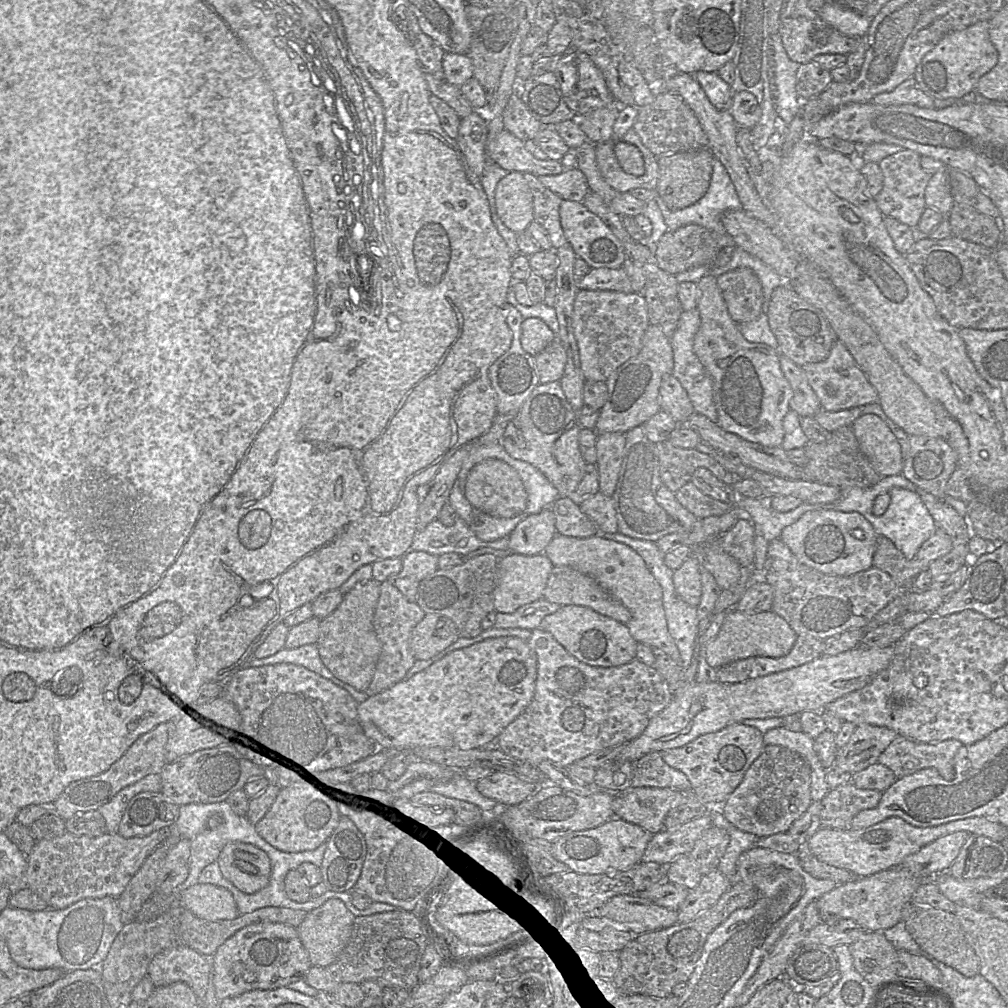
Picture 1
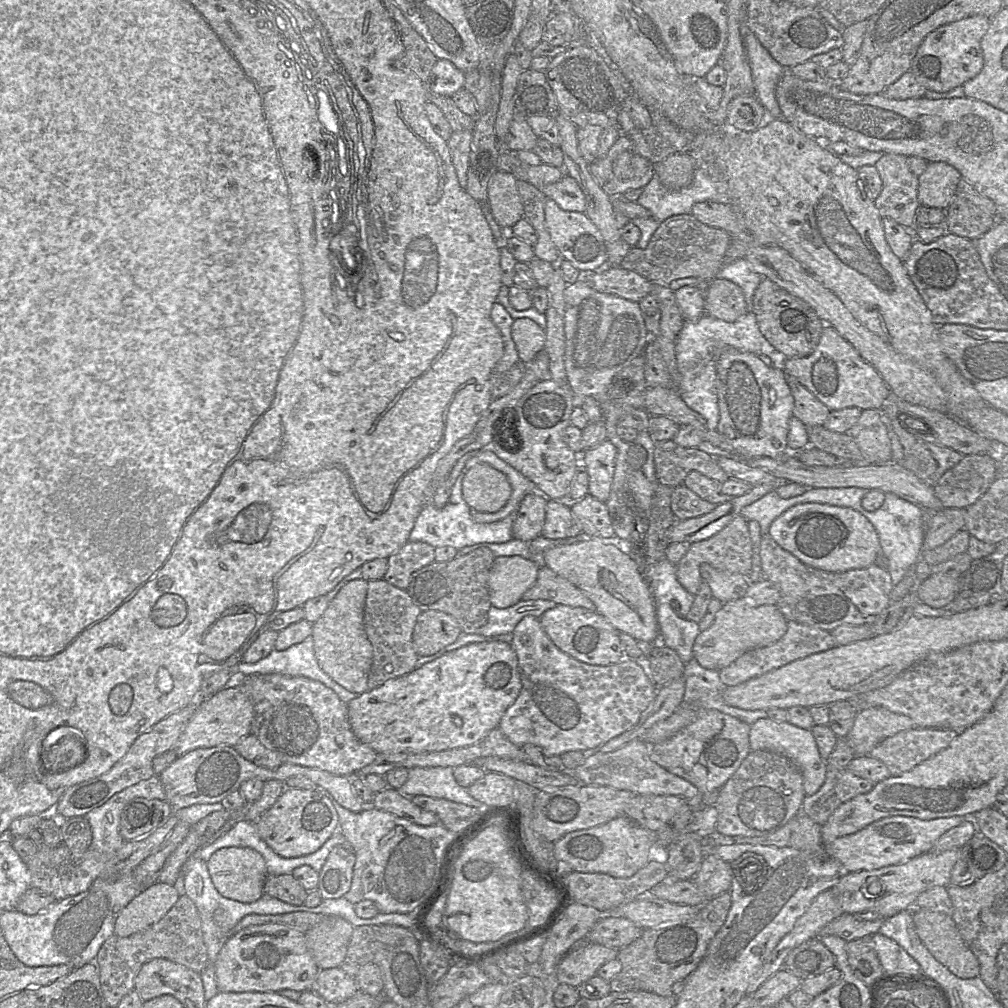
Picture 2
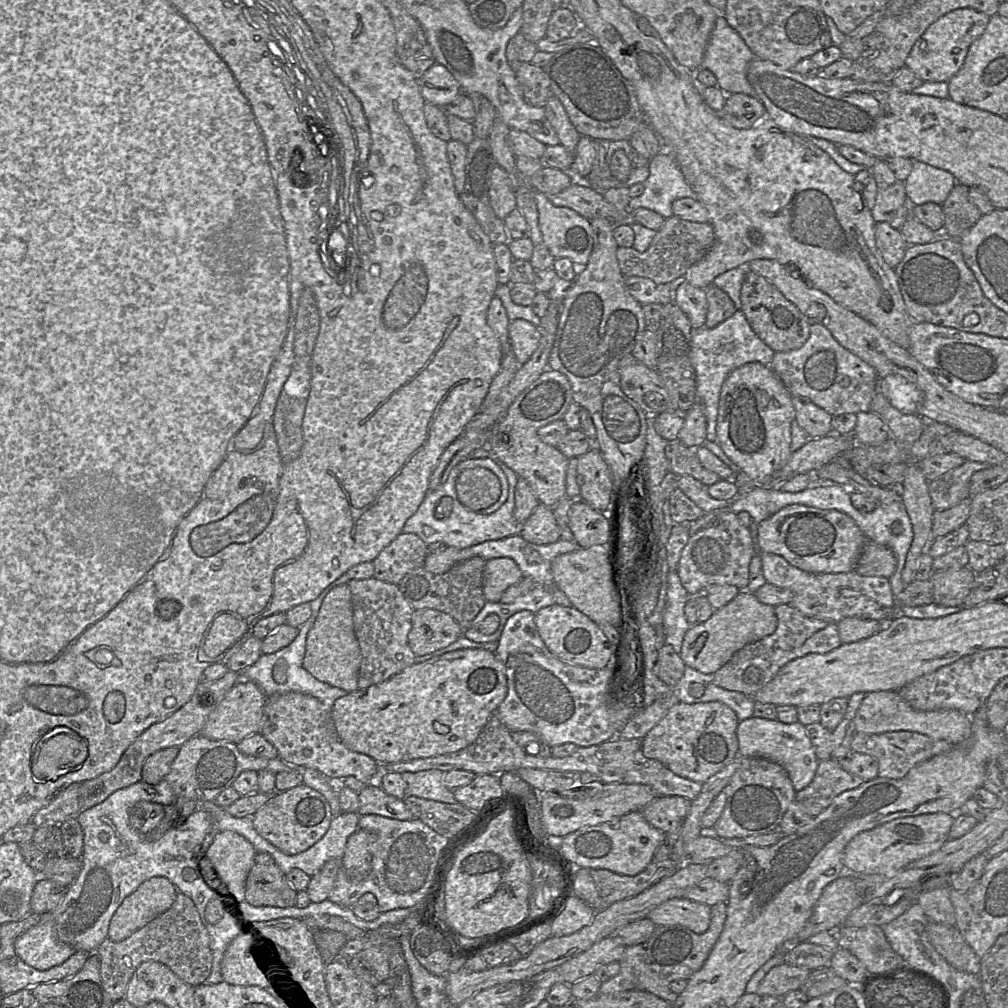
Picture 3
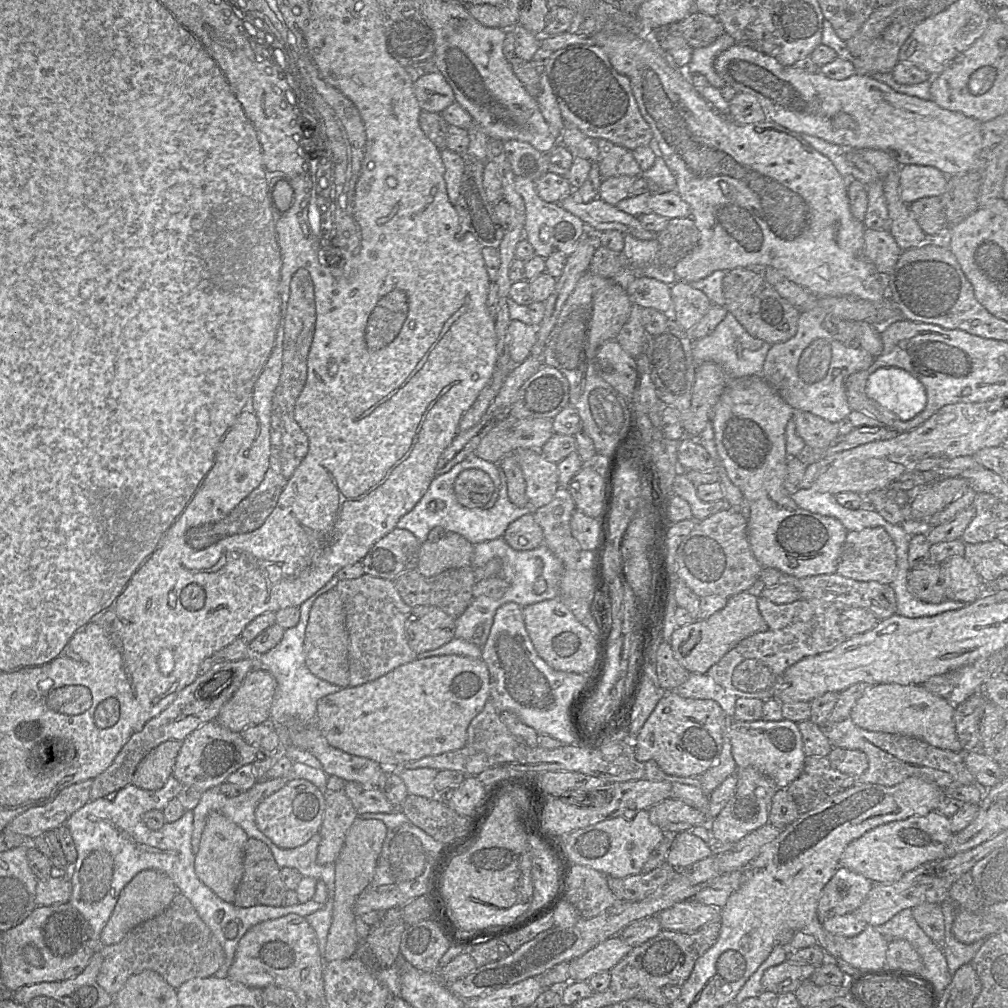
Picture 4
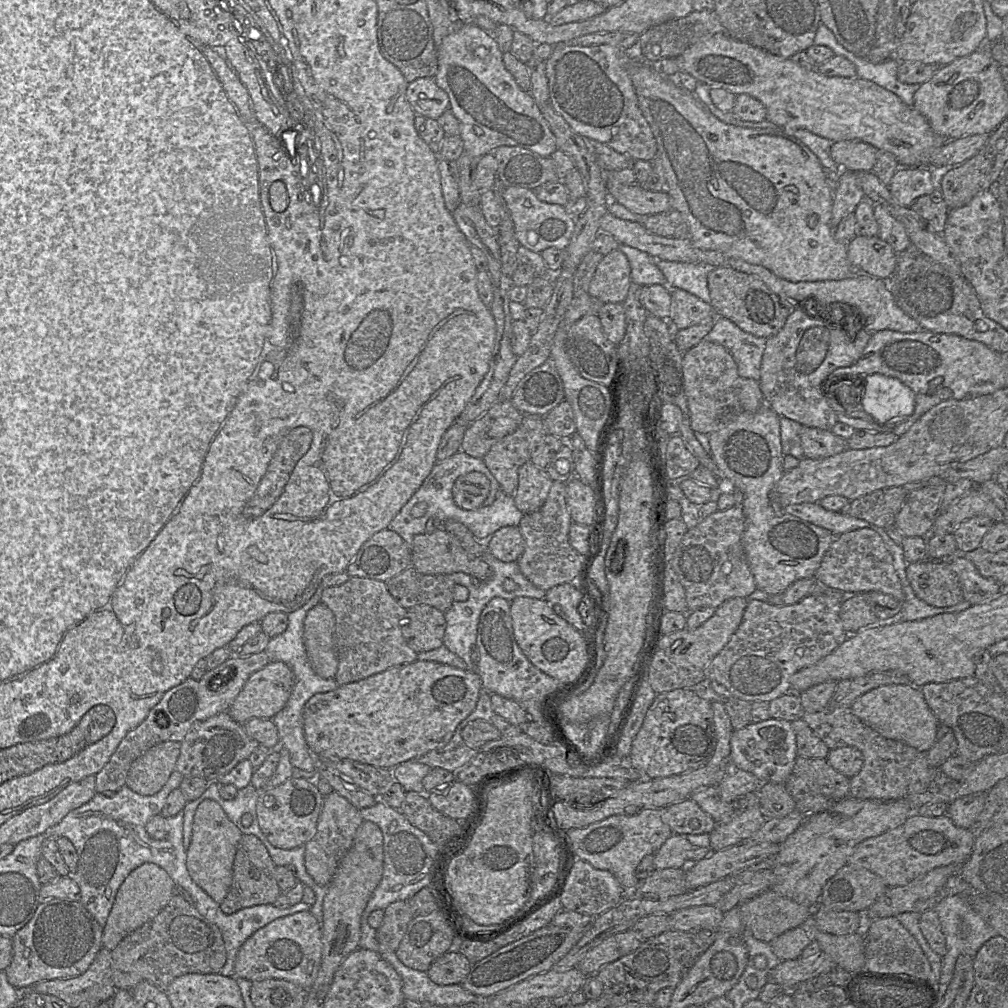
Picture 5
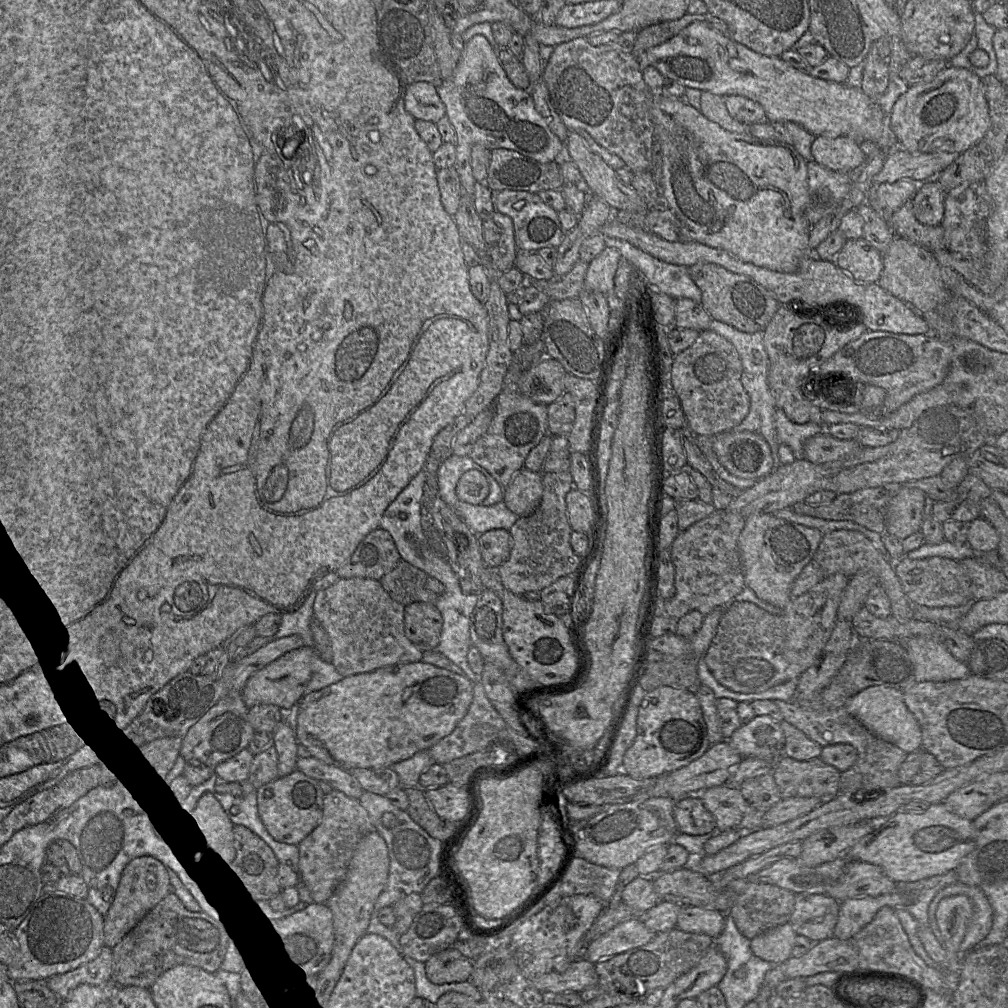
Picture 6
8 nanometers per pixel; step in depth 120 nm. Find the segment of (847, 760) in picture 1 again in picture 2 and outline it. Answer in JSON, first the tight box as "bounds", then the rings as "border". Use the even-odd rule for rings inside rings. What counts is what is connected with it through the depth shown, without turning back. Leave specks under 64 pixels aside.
{"bounds":[846,707,918,757],"border":[[[883,707],[860,709],[846,736],[855,757],[868,756],[879,742],[896,733],[918,728],[908,716],[891,712]]]}

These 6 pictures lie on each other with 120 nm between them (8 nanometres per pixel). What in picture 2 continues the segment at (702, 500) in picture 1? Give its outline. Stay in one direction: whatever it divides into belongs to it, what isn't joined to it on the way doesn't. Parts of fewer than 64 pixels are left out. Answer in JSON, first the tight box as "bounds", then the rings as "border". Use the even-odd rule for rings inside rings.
{"bounds":[671,484,716,520],"border":[[[683,484],[673,488],[671,493],[671,510],[676,520],[702,516],[716,506],[716,504],[700,498]]]}

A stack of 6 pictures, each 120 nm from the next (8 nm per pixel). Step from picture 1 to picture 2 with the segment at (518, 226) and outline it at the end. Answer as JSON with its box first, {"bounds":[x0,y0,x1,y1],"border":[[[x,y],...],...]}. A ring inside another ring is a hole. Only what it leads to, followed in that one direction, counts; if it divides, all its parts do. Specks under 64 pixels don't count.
{"bounds":[487,170,524,232],"border":[[[497,170],[488,183],[487,203],[489,209],[497,224],[507,232],[524,216],[516,181],[511,173]]]}

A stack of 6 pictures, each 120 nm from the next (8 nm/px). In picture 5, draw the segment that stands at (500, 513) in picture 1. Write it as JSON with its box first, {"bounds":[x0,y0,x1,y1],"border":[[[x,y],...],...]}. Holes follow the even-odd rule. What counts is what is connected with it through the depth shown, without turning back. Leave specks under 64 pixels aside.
{"bounds":[452,471,490,510],"border":[[[476,471],[458,477],[452,487],[455,504],[464,510],[475,510],[482,507],[490,490],[487,477]]]}

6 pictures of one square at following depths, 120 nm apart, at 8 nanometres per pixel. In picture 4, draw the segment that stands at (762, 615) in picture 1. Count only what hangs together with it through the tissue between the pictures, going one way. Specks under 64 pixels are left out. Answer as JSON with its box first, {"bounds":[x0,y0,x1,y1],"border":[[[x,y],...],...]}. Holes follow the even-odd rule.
{"bounds":[670,591,767,674],"border":[[[747,591],[729,597],[724,608],[705,620],[678,627],[672,633],[670,646],[675,659],[690,673],[706,674],[729,650],[744,638],[767,630],[767,624],[758,609],[758,597]]]}

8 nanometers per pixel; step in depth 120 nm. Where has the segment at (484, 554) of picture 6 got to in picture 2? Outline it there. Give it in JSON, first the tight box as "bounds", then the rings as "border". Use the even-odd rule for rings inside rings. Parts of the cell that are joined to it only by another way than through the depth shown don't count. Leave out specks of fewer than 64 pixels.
{"bounds":[541,500,581,539],"border":[[[548,500],[541,536],[564,539],[581,535],[581,528],[564,501]]]}

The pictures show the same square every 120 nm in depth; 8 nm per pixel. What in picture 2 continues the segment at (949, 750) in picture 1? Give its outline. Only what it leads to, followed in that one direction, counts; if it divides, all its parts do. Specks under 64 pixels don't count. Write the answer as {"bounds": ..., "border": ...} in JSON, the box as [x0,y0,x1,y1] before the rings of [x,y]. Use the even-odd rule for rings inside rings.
{"bounds":[868,729,957,776],"border":[[[907,729],[879,742],[868,756],[881,761],[891,776],[899,776],[947,748],[957,735],[950,729]]]}

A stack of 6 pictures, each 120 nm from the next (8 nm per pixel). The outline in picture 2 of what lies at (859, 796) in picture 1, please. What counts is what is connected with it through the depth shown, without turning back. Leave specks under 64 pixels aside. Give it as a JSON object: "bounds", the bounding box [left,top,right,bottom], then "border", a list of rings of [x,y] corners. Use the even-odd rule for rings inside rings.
{"bounds":[802,768,873,826],"border":[[[828,768],[821,788],[803,799],[802,812],[822,826],[837,807],[859,794],[869,792],[873,785],[869,780],[858,777],[846,769]]]}

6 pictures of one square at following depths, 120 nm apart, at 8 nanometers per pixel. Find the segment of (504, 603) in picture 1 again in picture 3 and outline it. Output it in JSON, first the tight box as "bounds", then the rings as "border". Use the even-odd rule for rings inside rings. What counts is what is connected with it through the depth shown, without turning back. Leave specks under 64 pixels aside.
{"bounds":[482,557,522,602],"border":[[[499,557],[487,560],[482,575],[486,601],[500,602],[503,592],[522,578],[521,570],[511,558]]]}

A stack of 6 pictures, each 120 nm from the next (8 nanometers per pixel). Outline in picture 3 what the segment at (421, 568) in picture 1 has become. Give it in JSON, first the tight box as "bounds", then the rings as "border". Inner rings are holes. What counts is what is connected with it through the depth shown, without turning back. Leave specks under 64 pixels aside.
{"bounds":[372,532,431,584],"border":[[[402,532],[372,561],[373,577],[399,584],[407,573],[424,566],[430,550],[431,547],[416,534]]]}

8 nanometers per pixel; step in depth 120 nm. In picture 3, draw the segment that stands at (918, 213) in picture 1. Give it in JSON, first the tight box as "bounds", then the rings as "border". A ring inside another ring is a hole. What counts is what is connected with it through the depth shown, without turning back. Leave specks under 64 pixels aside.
{"bounds":[869,160,910,230],"border":[[[877,160],[869,170],[877,184],[873,219],[876,223],[886,222],[900,230],[910,216],[906,206],[905,182],[896,178],[886,160]]]}

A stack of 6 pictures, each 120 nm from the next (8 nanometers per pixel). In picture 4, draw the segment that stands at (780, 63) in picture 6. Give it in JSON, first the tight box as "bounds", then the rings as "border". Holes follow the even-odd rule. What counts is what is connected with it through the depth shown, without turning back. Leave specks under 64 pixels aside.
{"bounds":[714,44,990,176],"border":[[[734,44],[733,46],[722,52],[714,61],[714,69],[718,76],[725,82],[726,86],[732,87],[737,93],[745,93],[754,96],[762,106],[766,114],[766,120],[777,123],[790,131],[814,136],[827,142],[840,145],[847,150],[882,150],[888,153],[892,158],[894,158],[900,166],[909,164],[933,166],[947,176],[955,176],[971,171],[972,169],[979,169],[982,171],[982,173],[985,170],[985,154],[990,150],[983,150],[982,148],[982,123],[980,121],[967,117],[960,112],[953,112],[943,109],[932,100],[923,100],[918,97],[896,92],[887,84],[879,82],[871,76],[854,74],[844,80],[834,80],[824,76],[819,72],[808,73],[793,66],[784,66],[780,64],[775,58],[740,44]]]}

